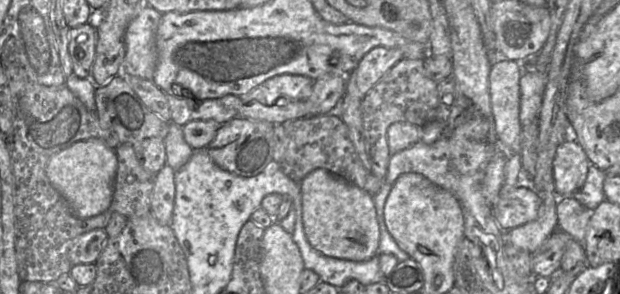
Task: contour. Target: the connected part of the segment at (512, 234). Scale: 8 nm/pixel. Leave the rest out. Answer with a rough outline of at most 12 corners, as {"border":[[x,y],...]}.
{"border":[[545,169],[538,216],[505,231],[534,253],[558,229],[553,169]]}

